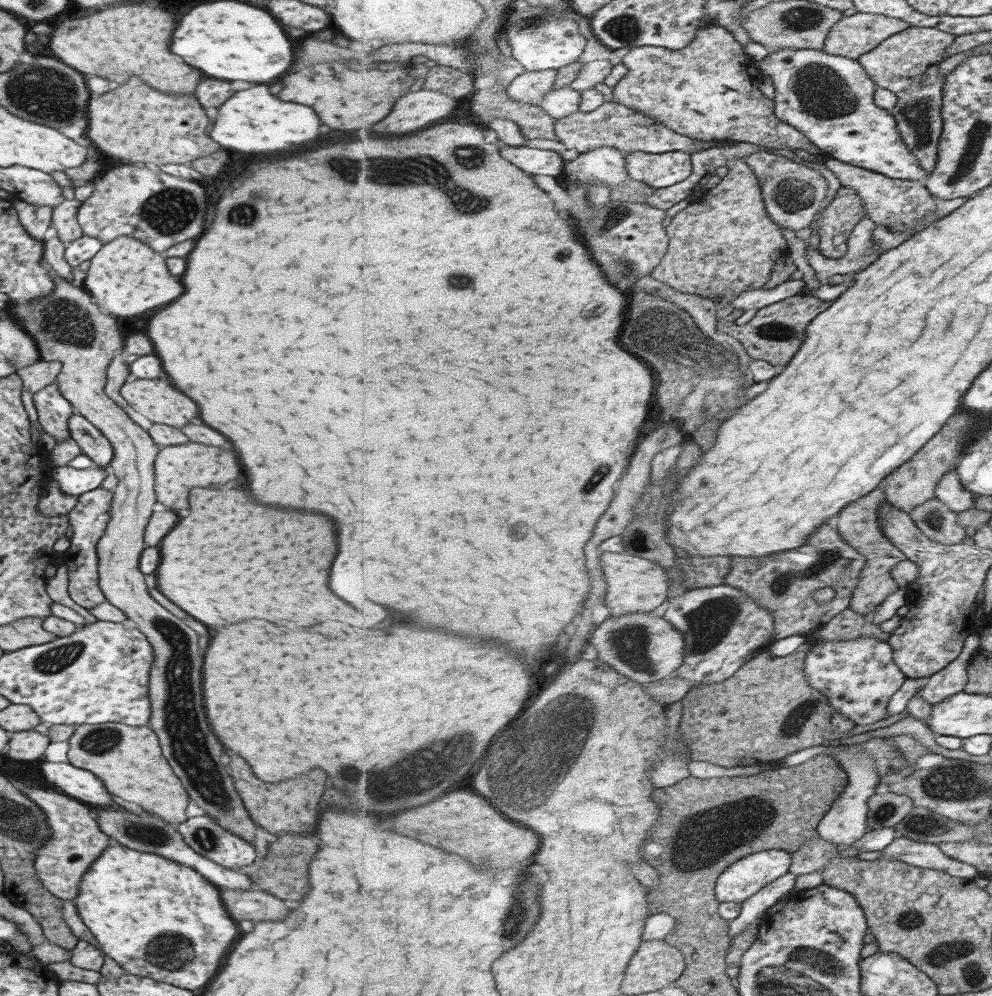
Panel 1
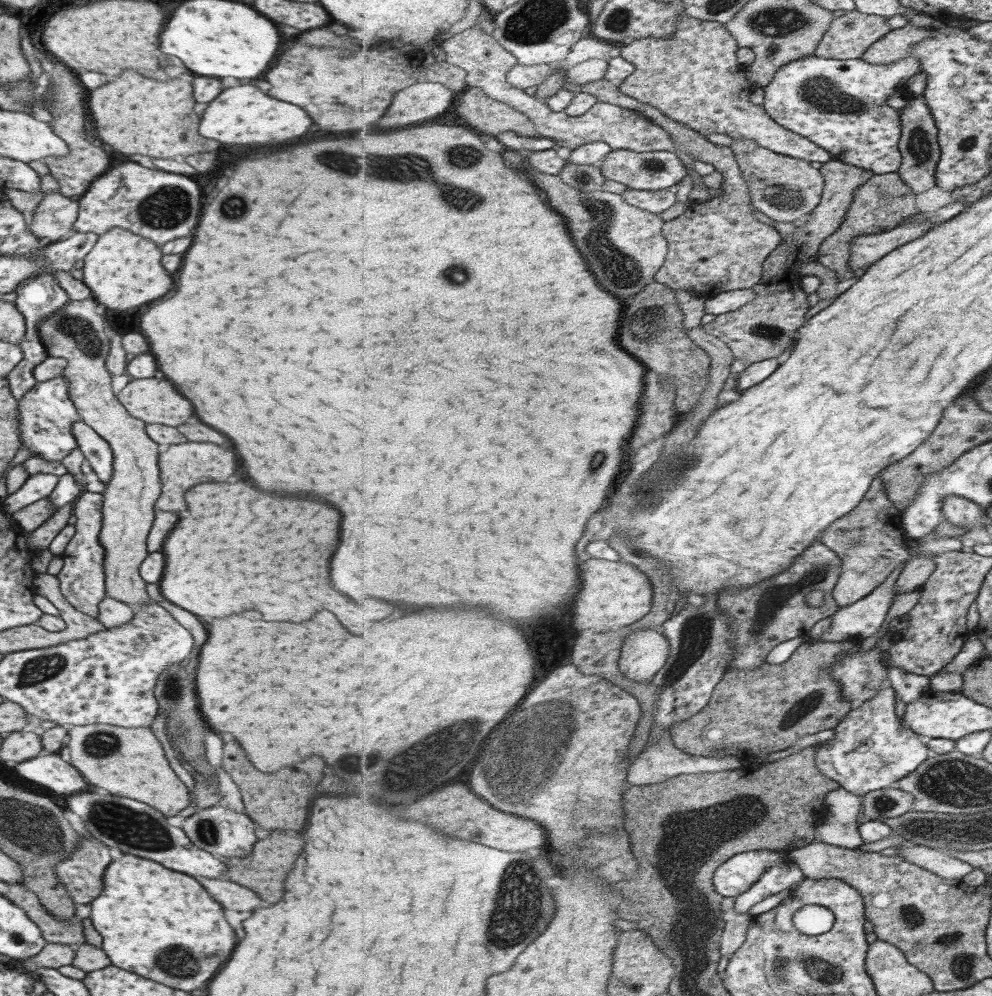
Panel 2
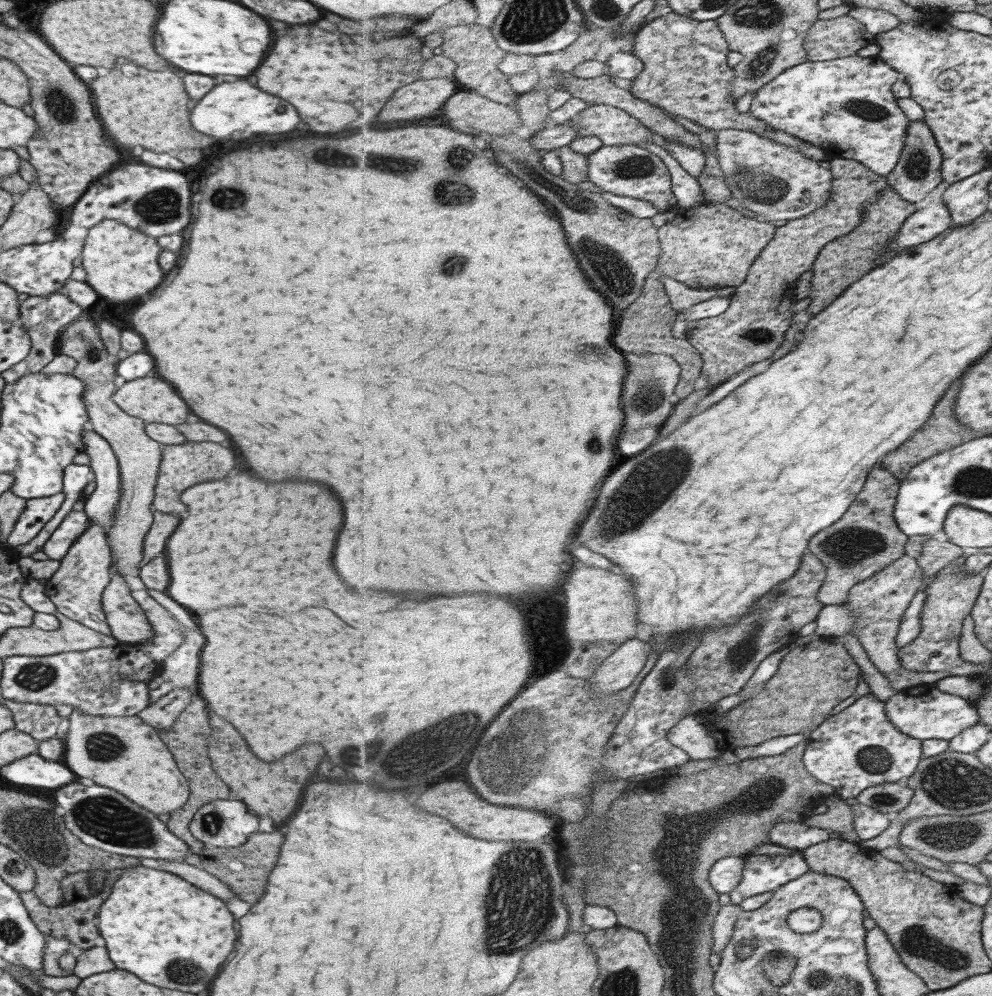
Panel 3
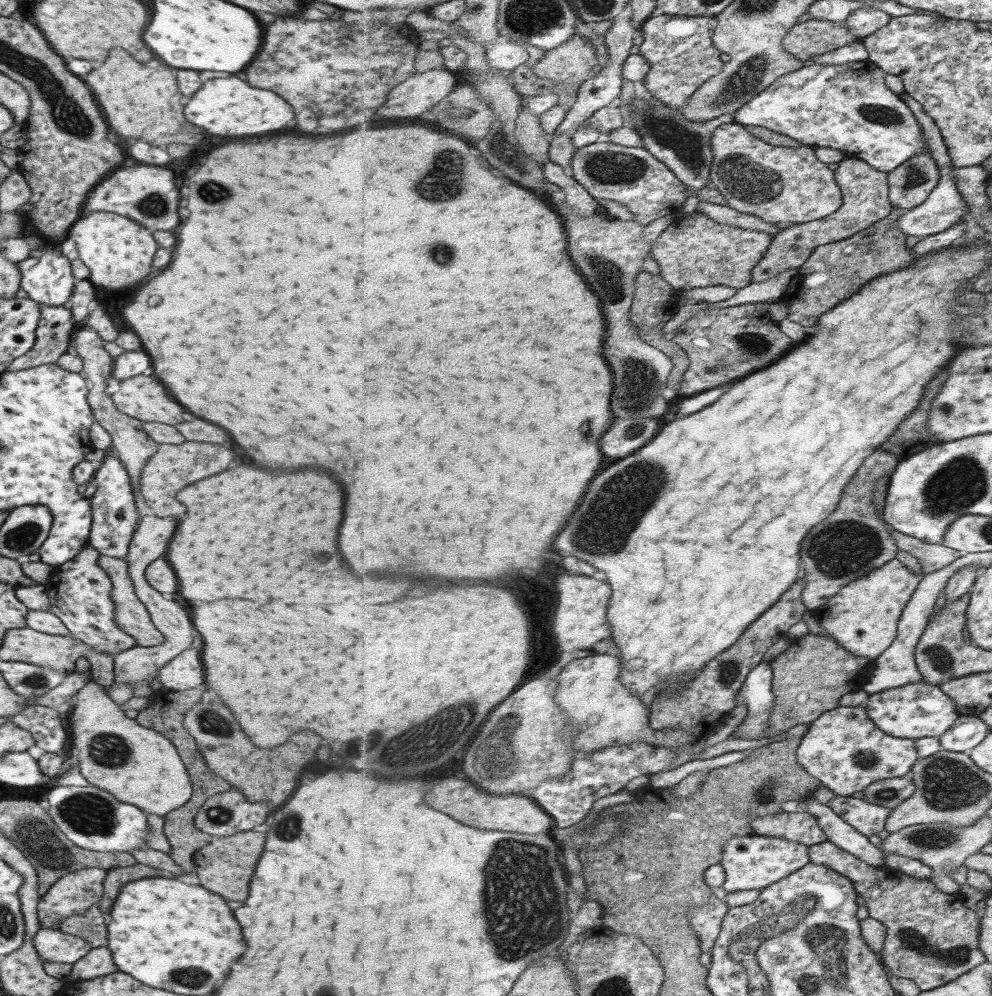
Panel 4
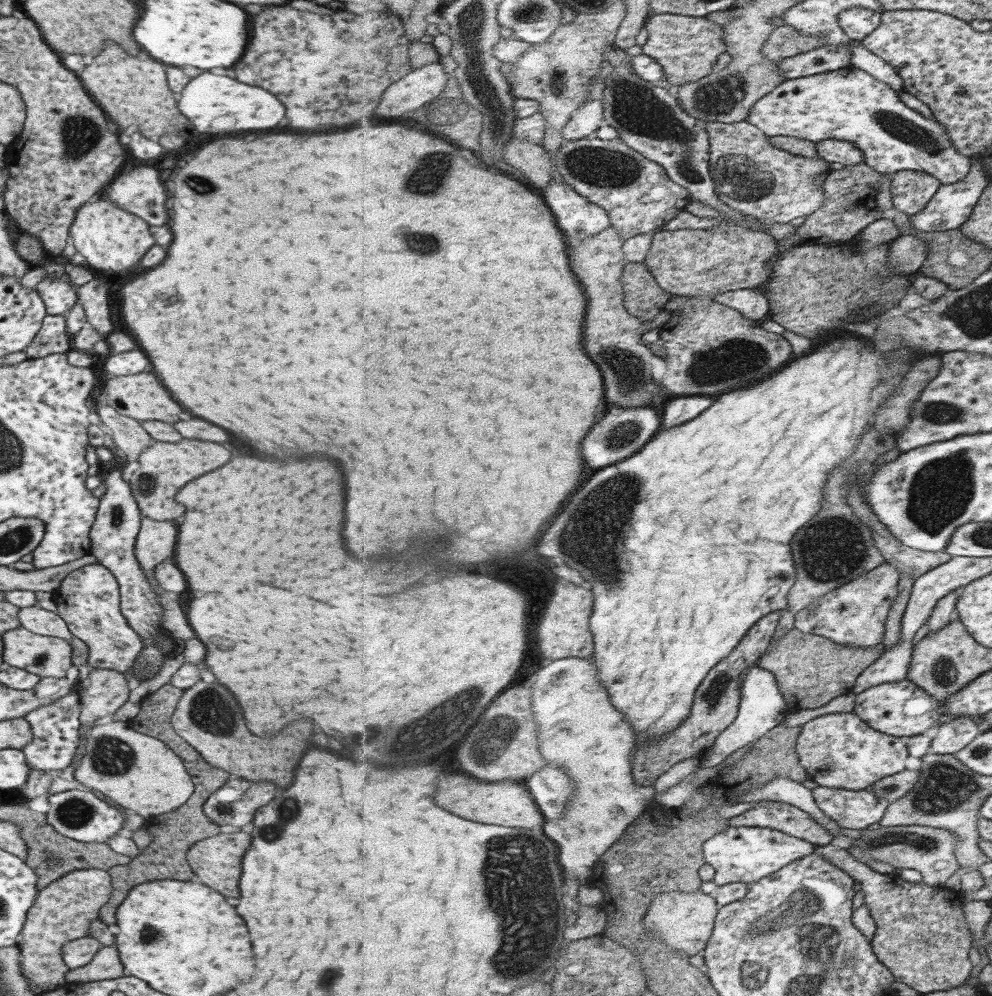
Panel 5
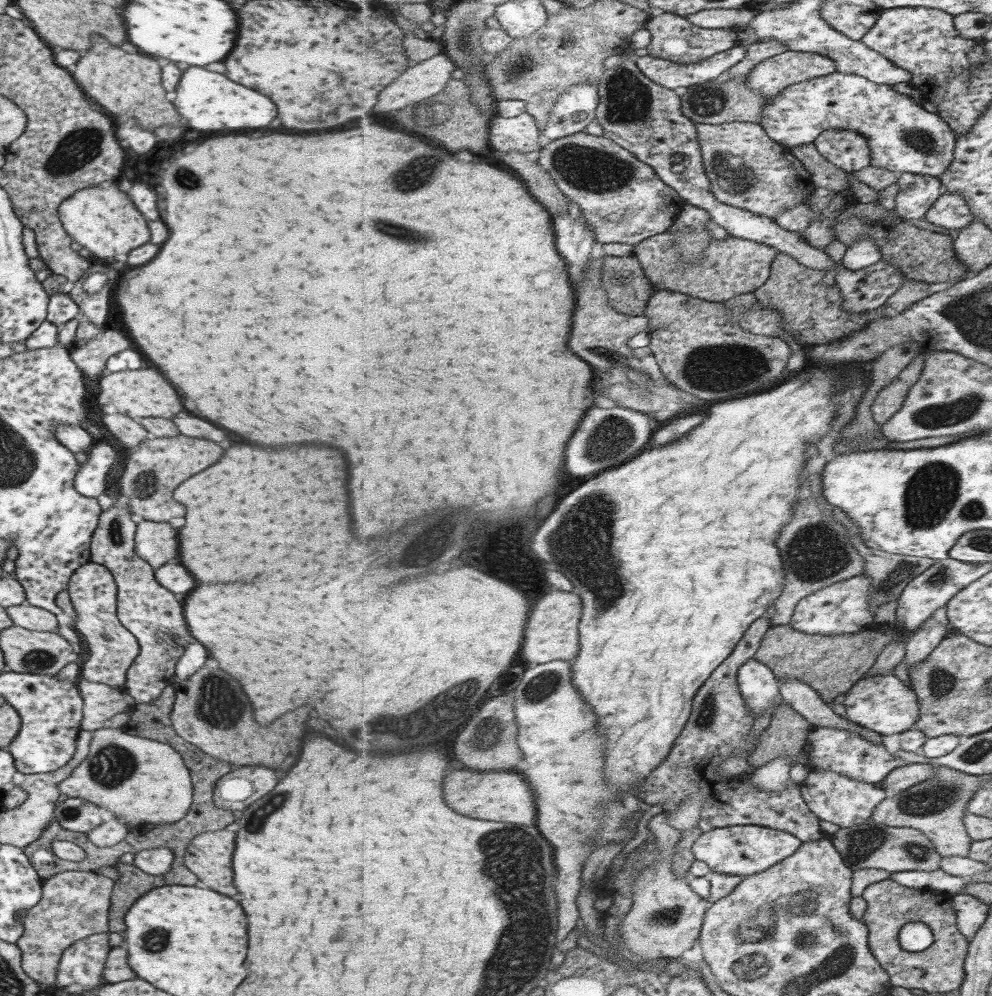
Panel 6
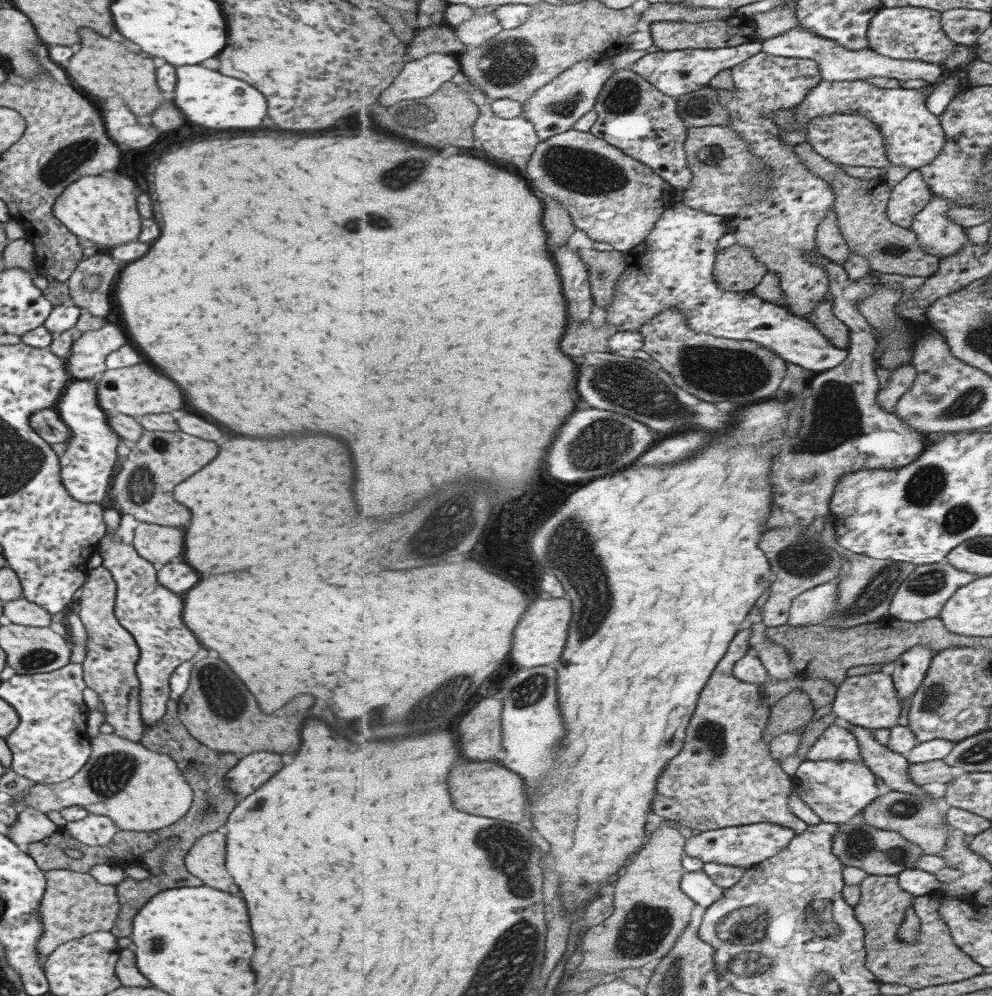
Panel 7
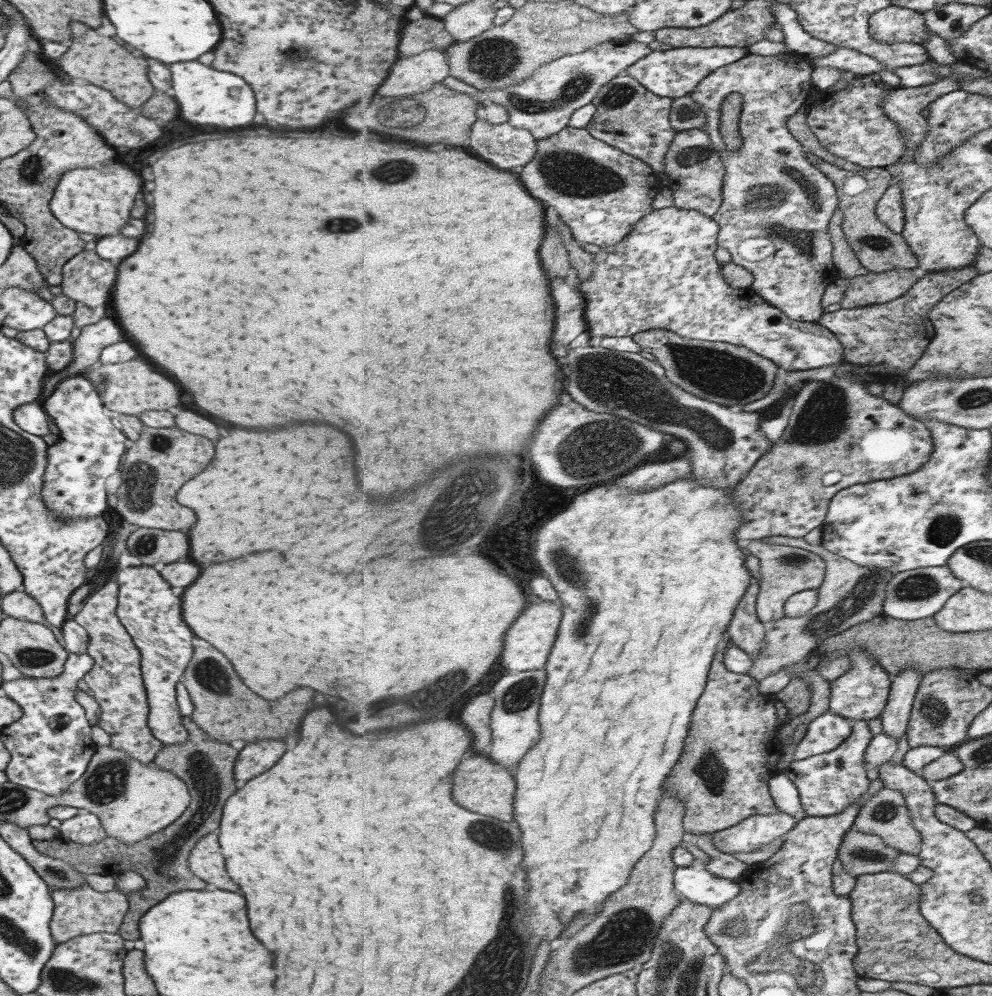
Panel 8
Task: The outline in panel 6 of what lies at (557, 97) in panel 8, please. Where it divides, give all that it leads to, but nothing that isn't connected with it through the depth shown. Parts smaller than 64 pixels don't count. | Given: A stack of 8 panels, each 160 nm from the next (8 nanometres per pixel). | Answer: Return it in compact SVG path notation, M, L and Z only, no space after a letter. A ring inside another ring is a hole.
M586 82L561 94L548 117L543 135L555 141L585 131L597 118L599 87L599 82Z

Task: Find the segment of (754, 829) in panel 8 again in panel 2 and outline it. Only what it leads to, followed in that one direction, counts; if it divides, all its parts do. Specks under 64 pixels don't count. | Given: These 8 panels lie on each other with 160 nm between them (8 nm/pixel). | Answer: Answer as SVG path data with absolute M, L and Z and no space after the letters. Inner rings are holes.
M787 858L785 862L771 867L747 892L736 897L735 911L739 914L747 914L759 902L791 888L803 878L807 878L803 869Z

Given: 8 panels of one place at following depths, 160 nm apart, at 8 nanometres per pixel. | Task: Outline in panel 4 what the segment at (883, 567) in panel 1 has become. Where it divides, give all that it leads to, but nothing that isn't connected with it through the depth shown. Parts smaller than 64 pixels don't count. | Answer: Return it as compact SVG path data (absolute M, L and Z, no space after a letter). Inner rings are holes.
M880 447L848 484L834 514L821 522L819 528L811 530L811 534L803 540L802 562L806 578L803 598L809 610L826 605L830 598L850 582L898 558L898 540L886 520L877 514L873 483L880 478L889 478L900 461L895 454Z

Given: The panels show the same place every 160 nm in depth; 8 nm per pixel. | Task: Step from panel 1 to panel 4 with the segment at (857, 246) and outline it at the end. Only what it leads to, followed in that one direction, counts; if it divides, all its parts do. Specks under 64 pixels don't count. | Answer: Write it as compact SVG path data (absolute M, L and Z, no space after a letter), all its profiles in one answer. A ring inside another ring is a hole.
M907 90L903 92L900 97L911 107L911 110L914 111L914 115L918 118L927 141L929 153L935 158L937 168L939 168L939 174L941 174L939 184L934 188L934 192L927 197L927 200L922 205L908 209L904 217L898 222L898 227L906 235L925 239L931 237L933 234L939 234L945 232L947 229L953 228L953 226L959 221L962 221L963 218L970 213L970 207L961 191L958 189L958 183L952 171L953 165L951 164L951 158L948 154L948 146L935 119L929 116L929 113L924 109L921 102L915 100Z

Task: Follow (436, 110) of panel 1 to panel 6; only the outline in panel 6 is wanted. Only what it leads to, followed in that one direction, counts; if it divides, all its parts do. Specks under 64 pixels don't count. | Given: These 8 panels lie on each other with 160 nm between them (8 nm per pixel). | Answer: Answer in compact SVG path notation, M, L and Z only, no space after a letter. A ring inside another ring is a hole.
M443 52L423 62L412 64L397 81L393 81L379 98L379 112L403 110L411 104L427 103L443 89L453 78L453 70L458 66L451 57Z

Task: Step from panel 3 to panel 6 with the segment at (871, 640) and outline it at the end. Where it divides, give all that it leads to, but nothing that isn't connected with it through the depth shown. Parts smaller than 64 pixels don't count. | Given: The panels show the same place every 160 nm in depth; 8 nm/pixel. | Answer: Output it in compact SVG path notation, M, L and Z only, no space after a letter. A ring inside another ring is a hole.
M867 575L836 582L806 596L798 604L790 624L801 632L831 636L868 630L876 625L876 613L870 603L872 600L870 590L872 590L872 578Z

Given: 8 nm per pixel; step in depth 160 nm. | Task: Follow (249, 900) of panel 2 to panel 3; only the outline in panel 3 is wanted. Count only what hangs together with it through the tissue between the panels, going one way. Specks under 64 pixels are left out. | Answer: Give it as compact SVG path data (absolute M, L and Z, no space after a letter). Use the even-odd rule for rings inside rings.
M151 860L151 868L157 868L160 871L167 871L191 882L193 886L205 890L207 894L213 894L219 900L231 900L235 894L225 886L216 876L205 872L203 869L189 866L186 863L167 861L167 860Z

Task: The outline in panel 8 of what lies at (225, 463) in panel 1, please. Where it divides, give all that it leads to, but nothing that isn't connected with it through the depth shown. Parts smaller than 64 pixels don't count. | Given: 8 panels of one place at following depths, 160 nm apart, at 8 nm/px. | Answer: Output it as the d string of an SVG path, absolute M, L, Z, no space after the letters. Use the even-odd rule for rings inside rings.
M144 426L139 438L124 451L122 458L121 482L115 490L115 511L121 520L134 524L137 528L187 530L193 526L193 512L167 498L173 498L177 488L199 474L213 458L213 444L207 438L187 434L176 426L158 429Z

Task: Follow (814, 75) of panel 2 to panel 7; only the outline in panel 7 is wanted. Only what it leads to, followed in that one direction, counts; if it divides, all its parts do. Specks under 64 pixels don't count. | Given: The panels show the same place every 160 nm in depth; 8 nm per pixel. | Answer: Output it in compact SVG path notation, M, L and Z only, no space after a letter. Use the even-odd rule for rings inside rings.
M823 79L814 89L811 89L807 93L806 99L801 104L792 108L794 117L798 120L800 128L807 130L807 133L805 131L798 131L797 129L782 129L782 140L786 140L791 146L805 143L809 137L810 122L814 118L822 116L822 114L851 114L852 112L856 112L876 122L882 130L884 141L886 142L886 155L890 158L891 165L907 166L911 171L917 170L931 164L942 153L944 148L946 148L946 142L948 142L946 130L942 125L942 118L939 115L935 116L935 114L931 114L927 110L927 96L929 96L933 87L934 85L920 89L905 89L902 87L885 89L873 86L873 84L869 84L869 82L864 80L831 82L830 80Z

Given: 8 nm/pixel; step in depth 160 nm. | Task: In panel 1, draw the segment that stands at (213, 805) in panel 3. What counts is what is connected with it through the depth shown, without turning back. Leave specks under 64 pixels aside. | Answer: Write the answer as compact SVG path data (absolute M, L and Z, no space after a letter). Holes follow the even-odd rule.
M207 815L186 818L177 826L177 832L191 850L218 866L238 870L251 866L255 860L253 845L228 833Z

